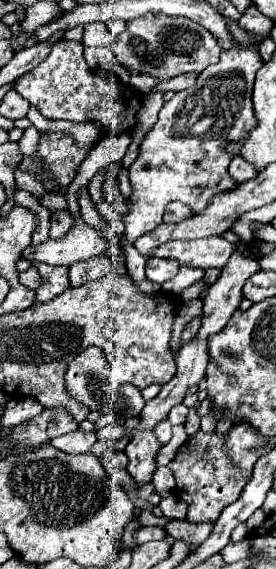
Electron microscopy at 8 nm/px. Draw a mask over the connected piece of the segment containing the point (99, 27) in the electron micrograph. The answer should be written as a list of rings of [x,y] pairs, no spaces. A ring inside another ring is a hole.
[[[91,23],[83,27],[83,39],[81,43],[85,47],[97,47],[97,45],[111,45],[113,35],[107,29],[107,23]]]

